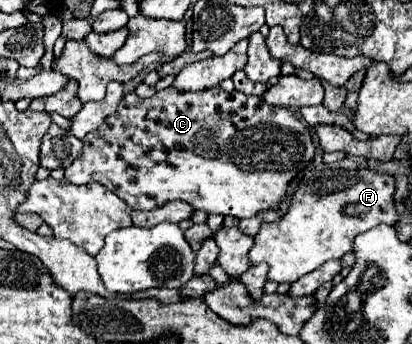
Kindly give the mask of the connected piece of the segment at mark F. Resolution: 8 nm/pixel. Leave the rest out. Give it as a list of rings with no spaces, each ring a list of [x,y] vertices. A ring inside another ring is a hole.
[[[345,158],[333,164],[317,164],[313,172],[299,180],[287,212],[277,222],[263,222],[249,252],[249,264],[269,264],[269,280],[293,284],[301,276],[317,270],[327,260],[351,252],[353,238],[377,224],[395,224],[393,208],[395,180],[389,174],[377,174]]]

